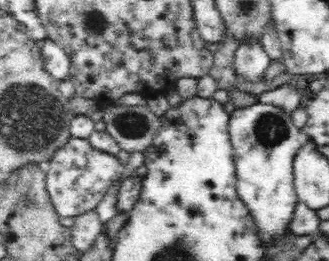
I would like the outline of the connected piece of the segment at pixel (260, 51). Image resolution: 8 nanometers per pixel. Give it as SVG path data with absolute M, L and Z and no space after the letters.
M247 41L239 44L234 57L234 70L238 78L244 82L256 84L270 64L270 57L258 41Z

